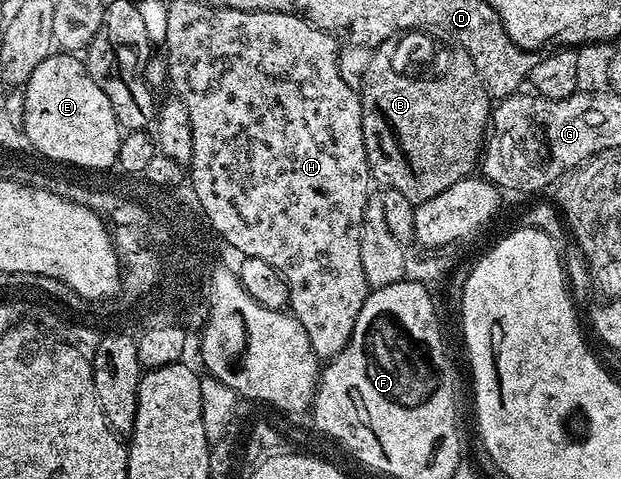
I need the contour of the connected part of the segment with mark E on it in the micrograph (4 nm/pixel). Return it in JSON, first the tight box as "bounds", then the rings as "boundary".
{"bounds":[20,53,123,169],"boundary":[[[50,53],[31,73],[23,84],[20,122],[32,135],[34,143],[49,155],[61,156],[73,162],[92,164],[96,169],[113,167],[117,161],[123,128],[117,124],[115,109],[107,101],[107,93],[95,85],[88,70],[80,58],[73,53]]]}

